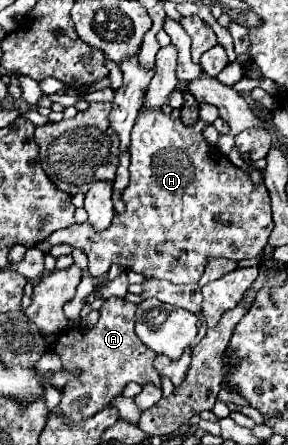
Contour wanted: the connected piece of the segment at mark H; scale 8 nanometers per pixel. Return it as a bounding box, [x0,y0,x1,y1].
[36,106,272,284]

